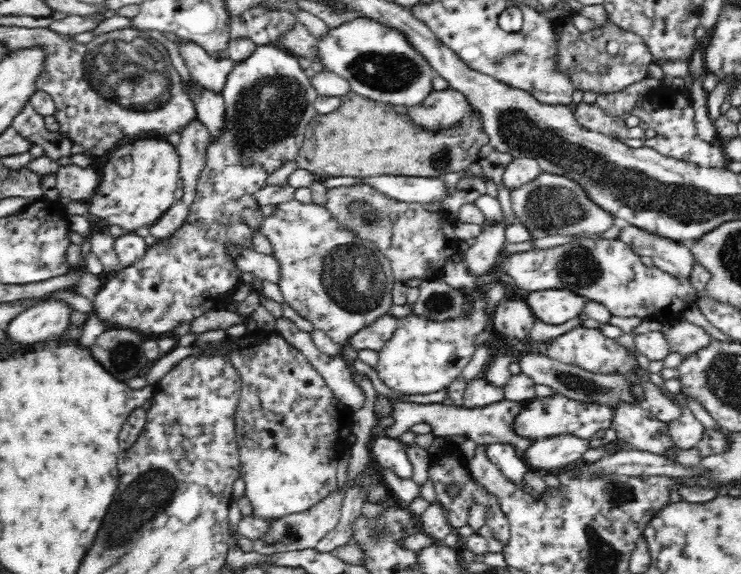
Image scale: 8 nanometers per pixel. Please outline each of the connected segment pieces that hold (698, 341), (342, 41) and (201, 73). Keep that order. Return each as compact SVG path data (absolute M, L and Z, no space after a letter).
M685 318L675 321L671 326L665 324L661 331L668 339L672 353L691 355L712 342L707 330L688 322Z
M366 18L344 22L338 28L330 28L324 38L314 39L314 55L322 70L348 80L351 92L391 105L421 104L433 90L437 76L426 59L408 45L402 33Z
M193 41L176 42L192 80L205 90L223 96L226 80L235 62L230 58L214 59Z

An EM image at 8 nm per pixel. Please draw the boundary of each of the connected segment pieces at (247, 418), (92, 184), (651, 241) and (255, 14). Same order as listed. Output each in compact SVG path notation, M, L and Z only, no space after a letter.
M259 330L241 337L229 337L227 346L230 360L243 381L235 428L240 478L246 486L245 496L252 503L253 516L273 521L304 512L336 491L336 469L350 447L355 410L336 398L317 368L276 331Z
M70 164L60 167L55 175L60 196L77 202L89 201L101 181L94 166L82 168Z
M622 224L618 238L628 243L638 256L651 257L658 268L681 279L691 277L695 258L688 243L658 237L628 224Z
M259 5L256 8L250 8L246 10L242 16L238 18L231 18L228 30L228 42L227 46L237 38L249 38L253 40L257 45L275 44L276 46L283 48L278 43L278 35L282 35L285 31L288 31L295 24L296 17L288 11L270 10L264 6Z

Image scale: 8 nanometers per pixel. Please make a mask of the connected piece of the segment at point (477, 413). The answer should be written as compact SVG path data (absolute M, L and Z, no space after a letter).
M390 399L393 407L393 418L395 424L386 428L384 437L390 439L399 439L404 432L408 432L411 426L420 422L426 422L432 427L435 437L450 438L462 437L472 440L477 446L486 446L490 444L510 444L518 453L526 451L535 440L525 440L517 436L513 430L513 423L522 412L524 402L510 401L502 399L498 402L489 404L482 408L466 408L464 406L445 405L443 403L412 403L405 402L402 399Z

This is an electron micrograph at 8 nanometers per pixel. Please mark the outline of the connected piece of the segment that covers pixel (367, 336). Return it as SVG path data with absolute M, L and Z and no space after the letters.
M386 314L380 316L372 324L358 330L354 336L346 338L346 342L341 346L348 345L354 350L377 350L382 348L382 345L390 340L394 331L398 328L397 318L392 315Z

